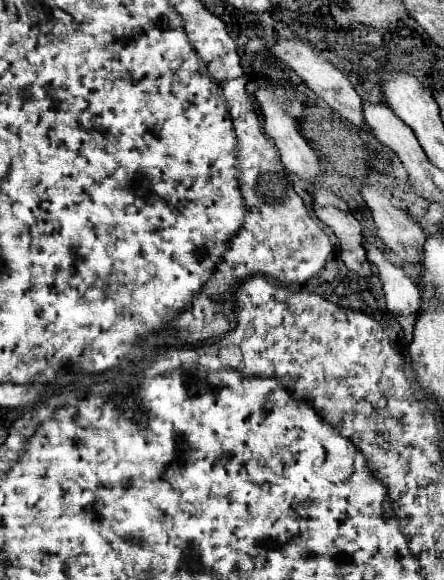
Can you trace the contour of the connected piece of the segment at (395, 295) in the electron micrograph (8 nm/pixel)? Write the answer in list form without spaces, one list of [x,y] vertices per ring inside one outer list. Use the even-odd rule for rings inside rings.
[[[364,240],[364,250],[366,250],[368,262],[376,268],[376,272],[382,280],[388,310],[396,316],[398,324],[404,330],[406,340],[410,342],[414,322],[418,316],[418,298],[420,298],[418,286],[406,276],[406,272],[402,268],[388,262],[384,252],[380,248],[376,248],[376,244]]]

